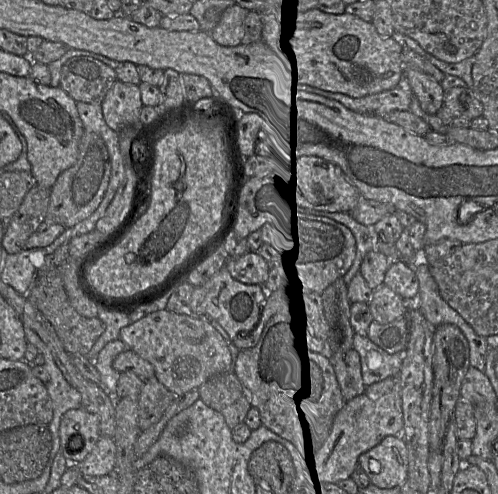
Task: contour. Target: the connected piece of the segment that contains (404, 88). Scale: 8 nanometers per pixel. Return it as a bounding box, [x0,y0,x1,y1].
[316,75,415,116]

